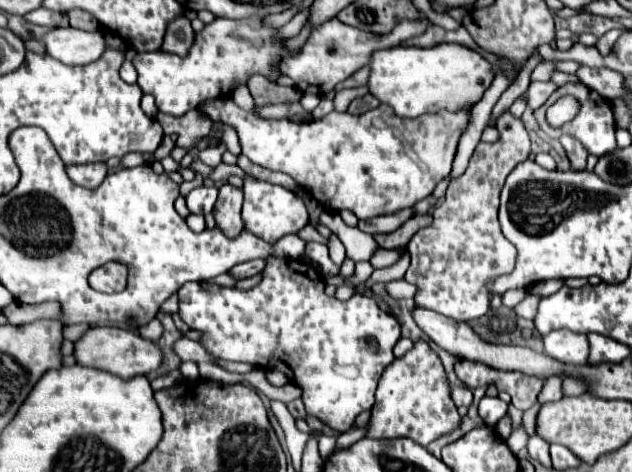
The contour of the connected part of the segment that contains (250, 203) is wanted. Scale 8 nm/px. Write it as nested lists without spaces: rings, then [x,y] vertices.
[[[262,180],[244,182],[242,220],[244,230],[258,234],[264,242],[276,242],[288,234],[288,192],[284,186]]]

